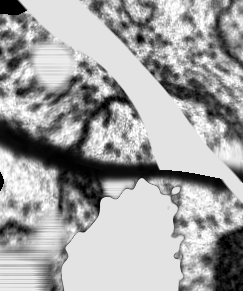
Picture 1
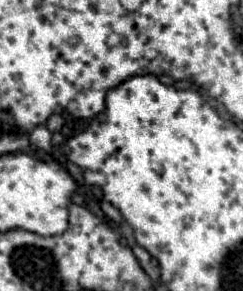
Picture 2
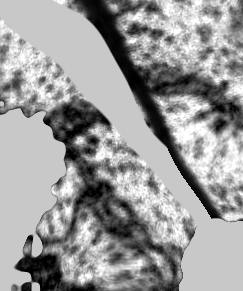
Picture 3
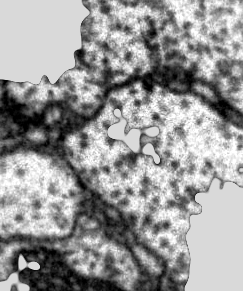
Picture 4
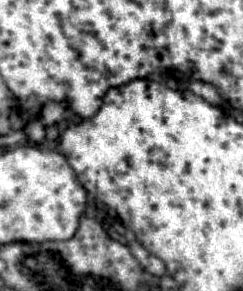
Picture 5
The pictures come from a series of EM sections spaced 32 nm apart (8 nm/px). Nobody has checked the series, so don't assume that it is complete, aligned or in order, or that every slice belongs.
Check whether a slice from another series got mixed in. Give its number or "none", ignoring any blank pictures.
none

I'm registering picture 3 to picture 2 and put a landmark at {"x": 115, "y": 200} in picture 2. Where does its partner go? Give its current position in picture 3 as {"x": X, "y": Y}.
{"x": 122, "y": 196}

